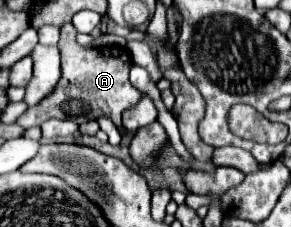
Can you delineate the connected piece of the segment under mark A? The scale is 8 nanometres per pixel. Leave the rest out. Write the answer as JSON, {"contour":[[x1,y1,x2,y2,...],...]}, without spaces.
{"contour":[[64,24,60,28,58,48,62,54,62,76,56,84,54,94,44,98,40,104,28,108,16,122,22,128,32,128,32,126,40,126,48,118,76,120,78,124,84,124,90,122,92,118,106,116,120,128,120,132,124,132,120,122,122,112,140,102,140,90,136,90,128,80,128,70,130,70,128,52,120,46,82,48,76,42,76,28,72,24]]}

